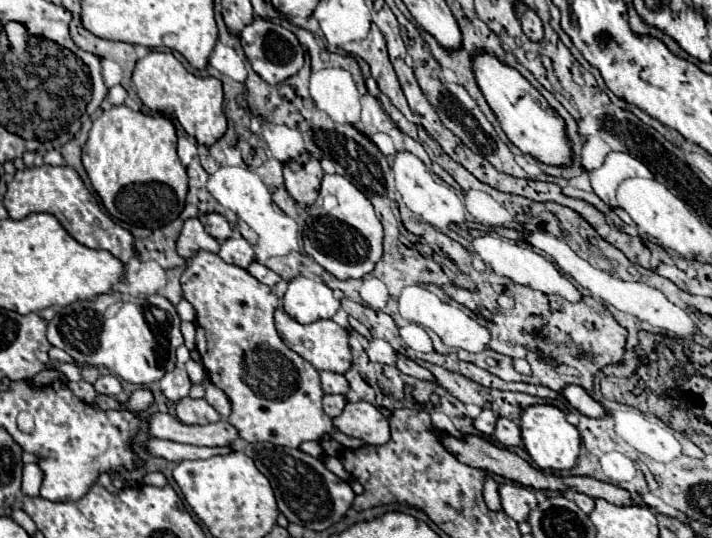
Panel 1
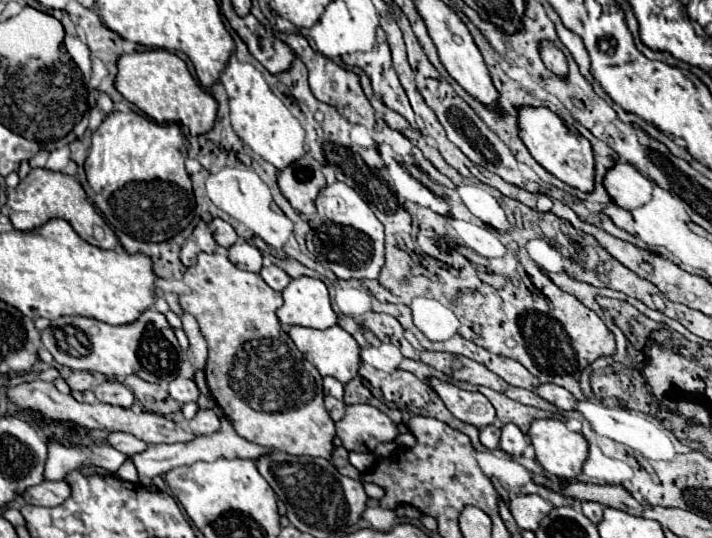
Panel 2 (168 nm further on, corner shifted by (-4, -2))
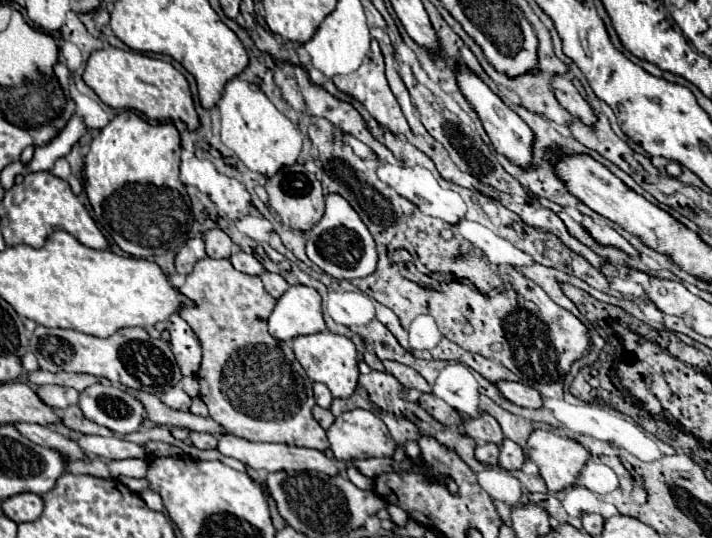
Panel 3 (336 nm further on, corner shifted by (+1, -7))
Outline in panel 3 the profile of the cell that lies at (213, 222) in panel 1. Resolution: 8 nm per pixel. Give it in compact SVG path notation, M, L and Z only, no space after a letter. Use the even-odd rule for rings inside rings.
M213 228L205 232L205 250L211 258L229 258L233 252L233 242L223 230Z

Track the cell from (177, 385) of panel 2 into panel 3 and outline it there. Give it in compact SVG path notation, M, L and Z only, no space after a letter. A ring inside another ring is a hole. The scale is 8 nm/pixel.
M173 386L171 390L163 392L161 400L173 410L189 410L191 406L191 398L181 390L181 386Z

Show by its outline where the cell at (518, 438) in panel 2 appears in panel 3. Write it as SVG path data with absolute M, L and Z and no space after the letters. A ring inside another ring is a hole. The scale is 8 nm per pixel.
M505 438L499 448L499 466L505 470L519 470L523 460L525 460L523 448L517 442Z

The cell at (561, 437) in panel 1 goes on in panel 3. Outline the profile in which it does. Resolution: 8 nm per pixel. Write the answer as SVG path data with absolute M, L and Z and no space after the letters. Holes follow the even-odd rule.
M533 430L527 440L529 458L539 466L549 492L559 492L577 482L589 452L575 440L549 430Z

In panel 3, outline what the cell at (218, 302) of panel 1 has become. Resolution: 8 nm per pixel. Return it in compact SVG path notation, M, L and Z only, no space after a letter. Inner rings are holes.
M207 256L195 264L179 292L195 304L181 306L179 316L193 328L203 348L203 362L197 372L197 380L201 386L201 398L209 408L209 416L225 430L249 442L283 442L289 446L325 452L329 448L329 440L311 412L315 406L313 382L297 362L291 346L267 332L267 318L277 300L263 288L261 278L237 272L229 260L215 260Z

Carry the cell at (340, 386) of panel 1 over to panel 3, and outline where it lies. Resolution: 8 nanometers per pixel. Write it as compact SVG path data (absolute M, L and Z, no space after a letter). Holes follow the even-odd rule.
M313 384L313 392L315 392L315 400L317 400L319 406L323 406L323 408L331 406L333 396L331 396L331 390L325 384Z

